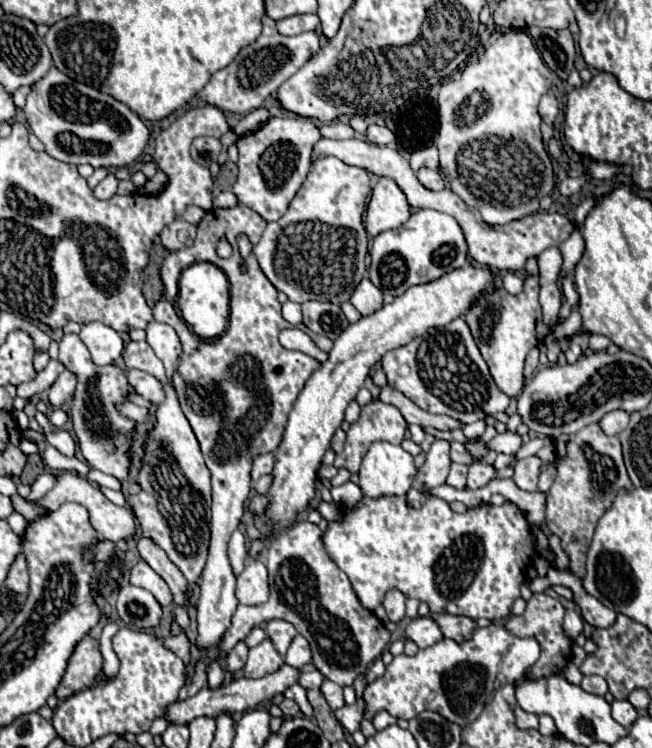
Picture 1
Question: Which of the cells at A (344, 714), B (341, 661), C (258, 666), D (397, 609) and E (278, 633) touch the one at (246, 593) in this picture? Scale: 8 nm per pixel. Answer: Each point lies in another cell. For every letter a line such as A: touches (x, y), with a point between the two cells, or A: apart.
A: apart
B: touches (268, 585)
C: apart
D: apart
E: apart

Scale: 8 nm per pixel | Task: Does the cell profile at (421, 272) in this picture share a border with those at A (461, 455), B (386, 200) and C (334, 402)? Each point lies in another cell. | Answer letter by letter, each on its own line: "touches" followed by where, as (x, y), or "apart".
A: apart
B: touches (395, 227)
C: touches (430, 281)

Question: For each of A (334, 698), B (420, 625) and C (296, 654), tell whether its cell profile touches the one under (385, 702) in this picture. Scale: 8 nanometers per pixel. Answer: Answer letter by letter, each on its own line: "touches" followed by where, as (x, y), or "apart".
A: apart
B: touches (432, 645)
C: apart

